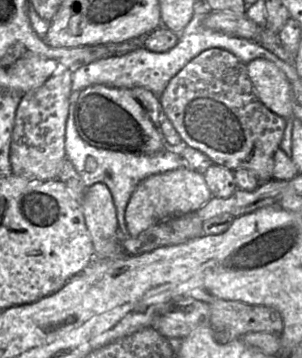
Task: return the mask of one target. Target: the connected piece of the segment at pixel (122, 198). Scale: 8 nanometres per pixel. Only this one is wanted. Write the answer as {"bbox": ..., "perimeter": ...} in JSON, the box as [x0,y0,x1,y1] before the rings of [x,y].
{"bbox":[65,90,186,237],"perimeter":[[[72,90],[65,133],[66,158],[73,164],[87,189],[96,183],[103,183],[109,188],[116,207],[121,236],[129,237],[125,211],[136,186],[151,175],[184,167],[186,163],[178,150],[169,147],[152,155],[134,155],[90,145],[80,137],[76,129],[74,111],[77,98],[78,92]]]}

